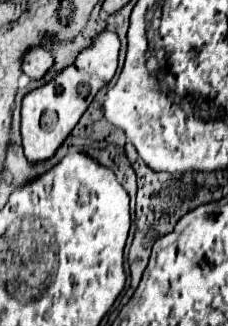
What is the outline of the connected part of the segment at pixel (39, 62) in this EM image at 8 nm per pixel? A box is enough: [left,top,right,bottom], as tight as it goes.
[23,47,53,79]

